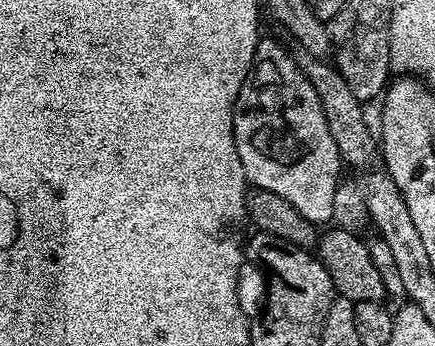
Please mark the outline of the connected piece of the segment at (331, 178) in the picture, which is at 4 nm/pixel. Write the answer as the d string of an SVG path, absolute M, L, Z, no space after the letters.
M260 38L255 58L257 62L241 85L233 113L237 157L241 157L248 184L261 191L277 193L277 197L285 197L285 201L289 201L289 205L293 205L293 209L310 223L330 224L334 220L333 197L341 184L341 160L337 141L333 141L333 133L329 133L329 121L325 121L325 109L321 109L317 89L313 89L289 51L279 47L277 40Z

